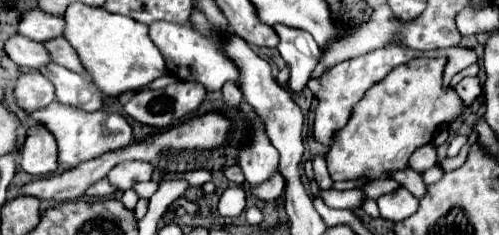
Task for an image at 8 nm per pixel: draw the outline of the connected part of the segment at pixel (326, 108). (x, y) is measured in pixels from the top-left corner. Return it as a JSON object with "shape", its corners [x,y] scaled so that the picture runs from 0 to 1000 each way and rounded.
{"shape":[[[776,196],[776,204],[760,204],[747,213],[743,230],[727,230],[703,255],[691,255],[667,289],[659,289],[639,340],[619,340],[619,383],[627,391],[627,409],[635,417],[635,468],[631,468],[631,511],[627,511],[627,579],[635,604],[663,621],[663,596],[671,579],[671,562],[679,562],[679,545],[687,545],[687,528],[695,528],[695,511],[703,502],[703,460],[711,460],[711,443],[723,426],[723,409],[731,409],[731,391],[756,357],[760,340],[768,340],[788,289],[796,289],[808,264],[820,264],[824,247],[876,247],[876,238],[896,238],[896,272],[892,272],[892,306],[888,306],[888,357],[896,366],[908,332],[908,315],[916,315],[924,289],[936,289],[940,272],[956,264],[956,230],[948,213],[936,204],[884,204],[884,213],[864,213],[864,221],[848,221],[848,213],[824,213],[824,204],[800,204],[800,196]]]}

